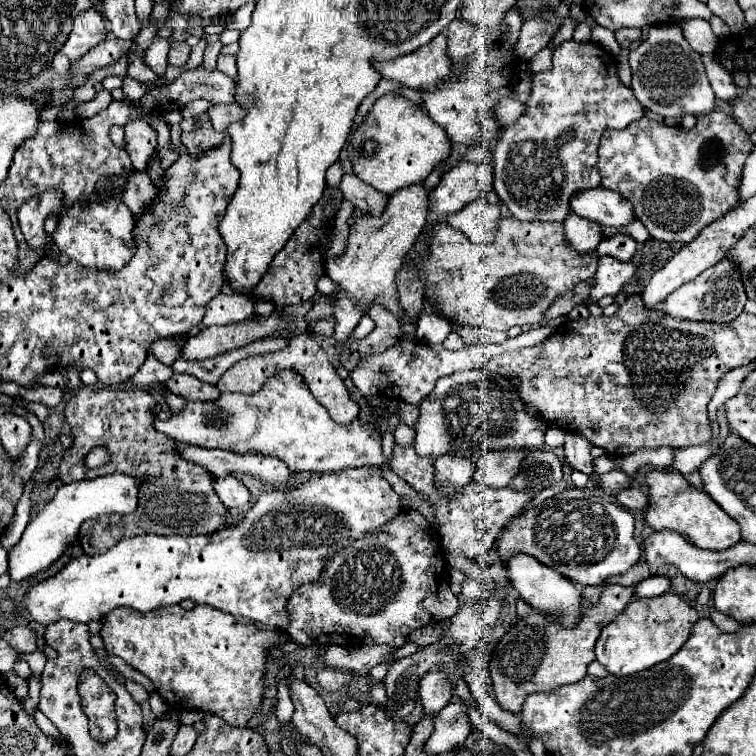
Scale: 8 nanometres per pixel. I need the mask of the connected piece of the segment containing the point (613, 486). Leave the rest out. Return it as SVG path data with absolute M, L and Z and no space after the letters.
M613 470L613 472L607 472L607 474L601 474L599 476L599 484L601 484L601 490L609 496L617 494L619 490L627 488L631 484L633 478L629 478L627 474L623 474L621 470Z

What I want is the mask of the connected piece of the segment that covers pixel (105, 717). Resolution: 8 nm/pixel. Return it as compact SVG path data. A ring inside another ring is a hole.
M83 670L79 676L79 698L81 708L89 718L91 738L107 742L117 736L114 692L97 676L97 672Z

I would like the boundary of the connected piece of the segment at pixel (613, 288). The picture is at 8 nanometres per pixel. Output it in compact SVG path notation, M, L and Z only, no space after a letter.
M603 256L599 260L599 268L593 276L593 286L591 286L591 300L599 300L603 296L615 296L621 286L637 272L637 264L633 262L619 262L611 256Z

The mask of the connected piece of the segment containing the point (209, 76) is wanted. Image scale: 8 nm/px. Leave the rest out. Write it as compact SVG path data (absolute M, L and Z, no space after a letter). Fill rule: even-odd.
M197 66L193 70L185 70L173 84L159 88L153 88L147 96L139 100L145 112L157 108L161 104L163 110L179 110L187 102L197 98L207 98L213 104L219 102L233 102L235 100L235 80L225 76L223 72L207 72L203 66Z

